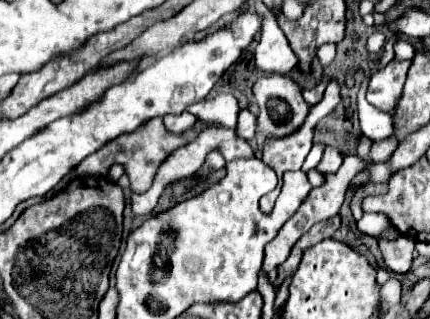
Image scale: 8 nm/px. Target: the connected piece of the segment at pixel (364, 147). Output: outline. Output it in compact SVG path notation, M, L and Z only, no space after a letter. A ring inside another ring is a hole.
M363 137L357 149L357 155L366 162L367 166L371 166L374 164L374 162L369 157L369 152L372 144L373 144L372 140L369 140L369 138Z

